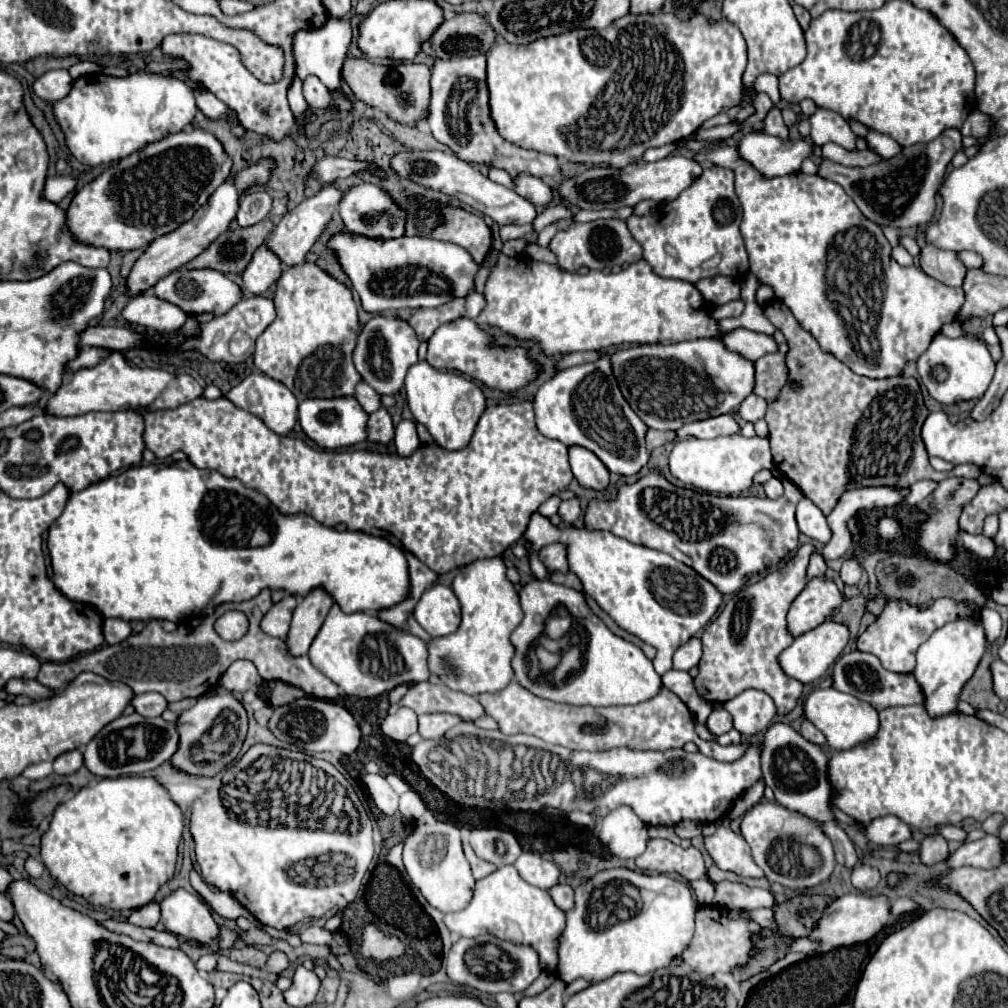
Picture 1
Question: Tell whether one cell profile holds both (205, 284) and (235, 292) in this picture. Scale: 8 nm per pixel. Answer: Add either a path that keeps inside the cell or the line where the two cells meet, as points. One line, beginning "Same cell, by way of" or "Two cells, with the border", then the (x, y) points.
Same cell, by way of (220, 287)

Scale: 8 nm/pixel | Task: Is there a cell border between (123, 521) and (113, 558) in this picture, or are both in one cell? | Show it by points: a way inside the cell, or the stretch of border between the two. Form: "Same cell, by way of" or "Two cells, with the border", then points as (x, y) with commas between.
Same cell, by way of (115, 559)

